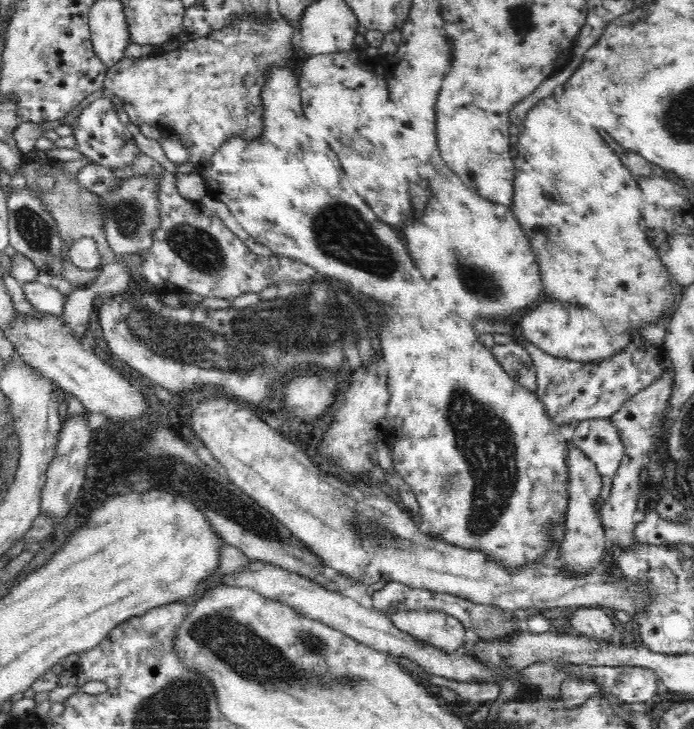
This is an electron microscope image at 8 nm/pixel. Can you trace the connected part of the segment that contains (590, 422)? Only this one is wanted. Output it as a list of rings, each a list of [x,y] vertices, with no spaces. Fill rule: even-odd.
[[[587,419],[575,423],[571,442],[596,465],[603,480],[601,494],[594,502],[594,511],[600,512],[611,496],[611,486],[625,446],[616,426],[610,419]]]

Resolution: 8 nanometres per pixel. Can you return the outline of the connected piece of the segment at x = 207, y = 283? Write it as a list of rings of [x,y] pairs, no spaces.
[[[138,154],[130,168],[121,169],[113,167],[111,171],[120,180],[144,173],[156,173],[160,177],[160,182],[158,182],[160,226],[154,230],[152,246],[148,250],[139,253],[141,263],[137,266],[137,270],[144,277],[144,280],[154,285],[155,292],[163,298],[185,291],[205,296],[205,298],[227,298],[233,300],[236,296],[242,296],[246,292],[255,292],[259,295],[262,290],[270,288],[272,284],[282,286],[282,284],[290,284],[290,282],[318,277],[317,272],[311,266],[299,260],[290,260],[281,254],[273,254],[271,256],[256,255],[250,251],[242,239],[232,232],[218,215],[209,210],[205,211],[200,202],[196,203],[180,196],[176,189],[175,175],[162,168],[150,156]]]

